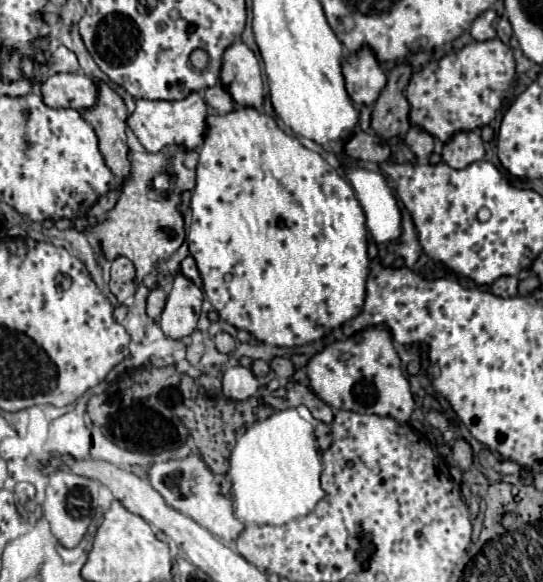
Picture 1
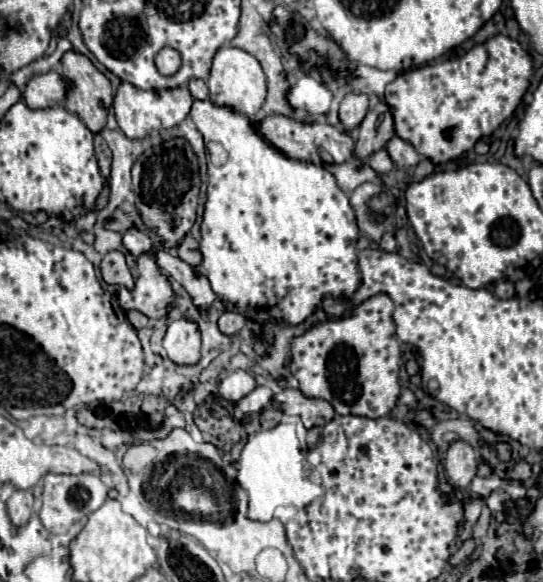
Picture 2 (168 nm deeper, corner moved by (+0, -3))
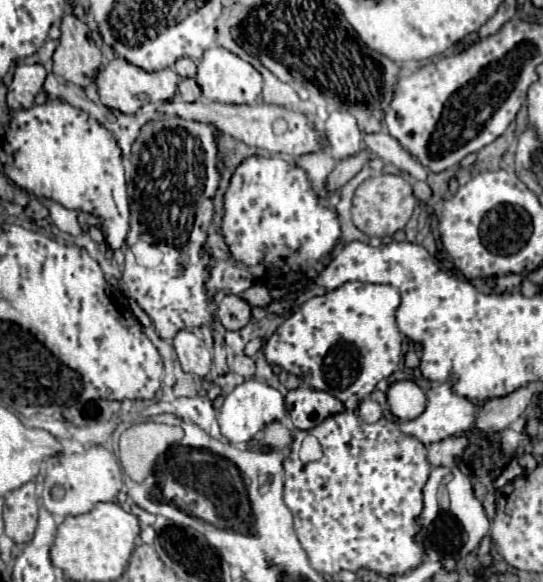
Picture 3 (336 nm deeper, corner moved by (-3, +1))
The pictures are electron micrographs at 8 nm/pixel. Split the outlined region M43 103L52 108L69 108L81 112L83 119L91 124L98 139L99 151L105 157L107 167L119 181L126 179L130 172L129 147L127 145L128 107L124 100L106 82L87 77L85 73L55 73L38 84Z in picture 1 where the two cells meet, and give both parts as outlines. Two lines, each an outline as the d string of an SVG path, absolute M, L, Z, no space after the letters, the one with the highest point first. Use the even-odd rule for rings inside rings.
M55 73L38 84L43 103L83 112L98 102L98 84L85 73Z
M96 80L98 84L98 102L95 102L95 106L91 107L90 110L84 110L81 112L83 119L87 120L87 123L91 124L93 130L95 130L96 137L98 139L99 151L103 157L105 157L105 163L107 167L113 173L113 176L119 178L119 181L126 179L130 172L129 162L129 147L127 145L127 116L128 107L124 100L114 89L109 86L106 82Z

